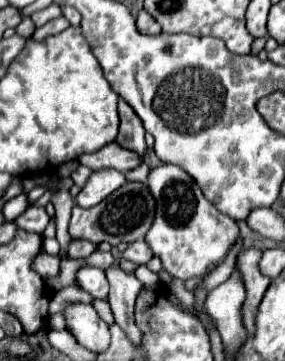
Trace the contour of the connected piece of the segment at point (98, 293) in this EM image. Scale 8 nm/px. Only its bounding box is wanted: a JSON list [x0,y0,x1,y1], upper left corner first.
[76,266,108,300]

